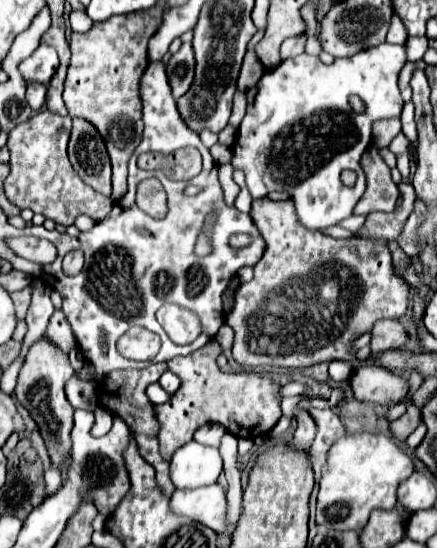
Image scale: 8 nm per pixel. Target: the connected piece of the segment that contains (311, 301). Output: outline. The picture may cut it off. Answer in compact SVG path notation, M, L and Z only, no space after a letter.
M268 198L262 200L254 200L252 202L252 212L250 212L254 224L258 226L264 242L266 242L266 250L264 256L260 258L260 262L254 266L254 278L248 284L240 284L240 288L236 290L234 296L234 308L232 312L226 316L226 324L230 320L230 328L234 330L234 348L232 348L232 356L234 360L244 366L244 368L308 368L320 362L328 362L328 360L346 360L352 362L354 366L358 364L356 360L356 352L352 350L352 342L344 340L340 342L340 320L372 320L372 318L398 318L404 316L408 310L408 300L410 300L410 284L404 282L400 276L394 274L394 266L392 266L392 256L388 250L388 242L386 240L372 240L372 238L348 238L348 240L336 240L332 236L326 236L318 230L306 230L296 216L294 210L294 202L288 198L284 202L272 202Z

